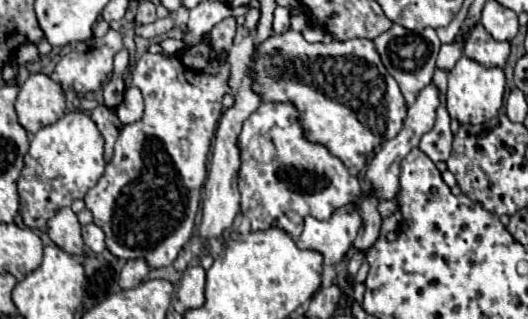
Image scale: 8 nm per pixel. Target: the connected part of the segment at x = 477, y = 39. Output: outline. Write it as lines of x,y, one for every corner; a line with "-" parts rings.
478,23
464,45
464,55
478,61
484,67
504,67
510,55
510,43
496,41
484,29
484,25

